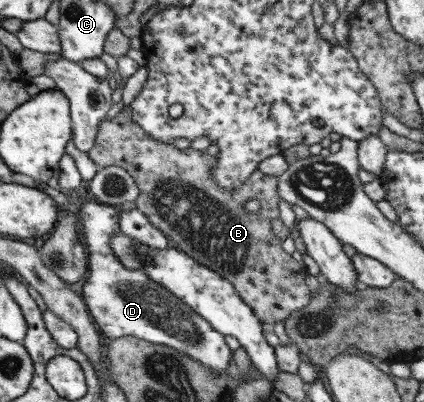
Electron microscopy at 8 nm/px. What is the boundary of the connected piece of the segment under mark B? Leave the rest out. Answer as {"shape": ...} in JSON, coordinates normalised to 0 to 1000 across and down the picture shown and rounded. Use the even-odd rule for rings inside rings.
{"shape":[[[304,264],[290,274],[285,269],[264,294],[233,301],[217,366],[203,381],[231,418],[274,413],[300,425],[325,463],[328,483],[314,500],[321,520],[342,535],[368,570],[410,600],[410,619],[432,624],[472,659],[517,679],[540,699],[620,811],[665,799],[682,779],[698,776],[729,751],[736,729],[717,704],[724,684],[717,657],[693,649],[684,632],[660,617],[663,595],[639,567],[639,552],[656,542],[653,440],[604,420],[575,448],[568,465],[545,475],[524,470],[498,443],[498,420],[509,410],[507,388],[495,388],[483,376],[453,373],[448,366],[420,373],[408,358],[363,353],[363,343],[344,338],[330,313],[309,299]],[[585,498],[608,502],[611,522],[599,530],[580,527],[575,510]]]}

